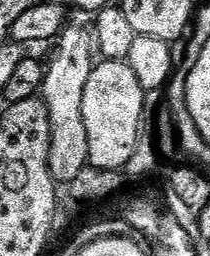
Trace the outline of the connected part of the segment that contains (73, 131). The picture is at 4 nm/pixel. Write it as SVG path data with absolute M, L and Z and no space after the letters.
M72 25L62 29L60 37L56 38L57 54L53 62L48 62L45 82L40 91L51 123L49 170L57 183L79 179L79 175L89 165L87 127L83 124L83 87L87 87L87 79L95 64L95 45L90 34L88 37L79 26Z

